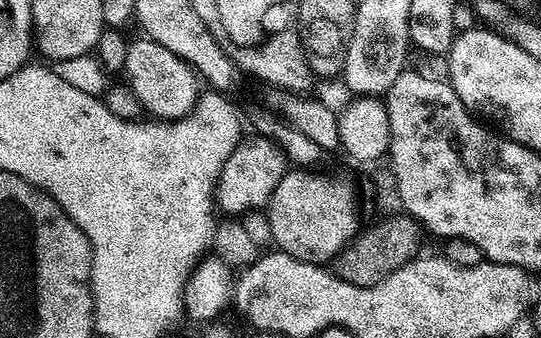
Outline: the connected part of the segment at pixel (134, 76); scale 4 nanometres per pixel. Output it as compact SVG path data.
M146 37L134 38L128 47L124 59L123 73L130 81L142 108L158 120L177 120L185 117L193 109L199 96L199 86L194 70L185 61L179 59L167 47L162 47Z

